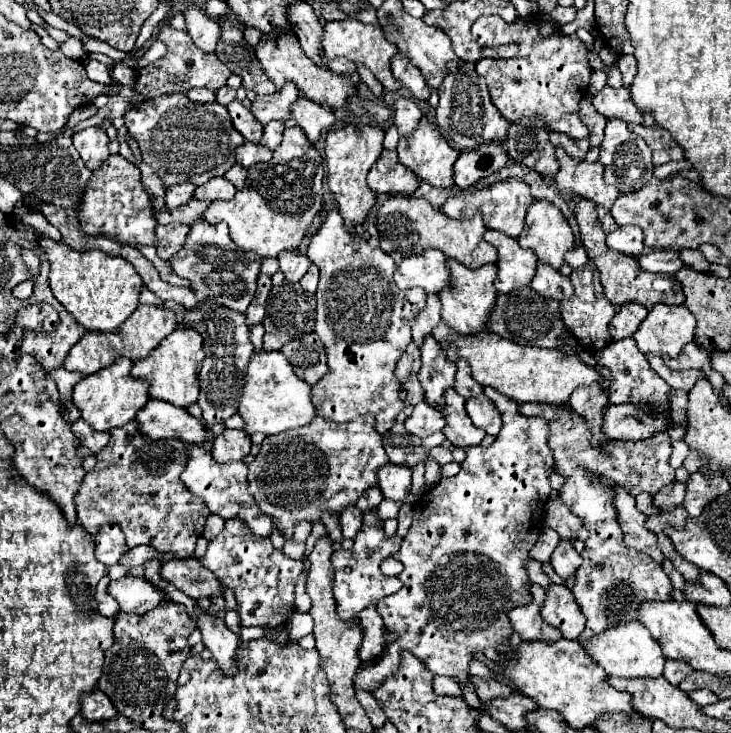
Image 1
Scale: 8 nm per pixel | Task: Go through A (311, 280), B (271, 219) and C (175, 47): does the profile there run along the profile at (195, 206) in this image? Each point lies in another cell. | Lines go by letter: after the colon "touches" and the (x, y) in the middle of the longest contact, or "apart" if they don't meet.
A: apart
B: touches (206, 209)
C: apart

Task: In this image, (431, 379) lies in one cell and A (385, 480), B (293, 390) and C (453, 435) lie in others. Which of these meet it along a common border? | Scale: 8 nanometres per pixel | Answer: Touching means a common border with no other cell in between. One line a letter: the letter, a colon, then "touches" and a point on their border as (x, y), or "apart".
A: apart
B: apart
C: touches (444, 397)

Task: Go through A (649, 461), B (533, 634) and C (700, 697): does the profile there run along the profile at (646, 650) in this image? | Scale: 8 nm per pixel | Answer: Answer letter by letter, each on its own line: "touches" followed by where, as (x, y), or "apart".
A: touches (608, 628)
B: apart
C: apart

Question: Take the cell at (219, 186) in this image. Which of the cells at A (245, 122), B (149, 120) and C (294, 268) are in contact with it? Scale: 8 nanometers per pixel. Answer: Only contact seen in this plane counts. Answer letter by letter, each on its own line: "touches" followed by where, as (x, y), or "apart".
A: apart
B: touches (210, 179)
C: apart

